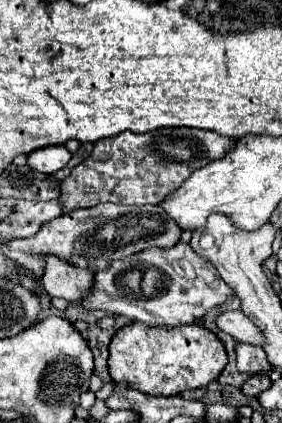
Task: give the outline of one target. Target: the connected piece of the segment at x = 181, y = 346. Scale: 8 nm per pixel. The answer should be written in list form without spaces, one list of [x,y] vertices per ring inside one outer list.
[[[134,322],[120,328],[108,346],[108,372],[114,384],[126,384],[150,396],[176,396],[184,390],[206,388],[224,370],[228,356],[222,342],[210,330],[186,324],[176,328],[146,326]]]

